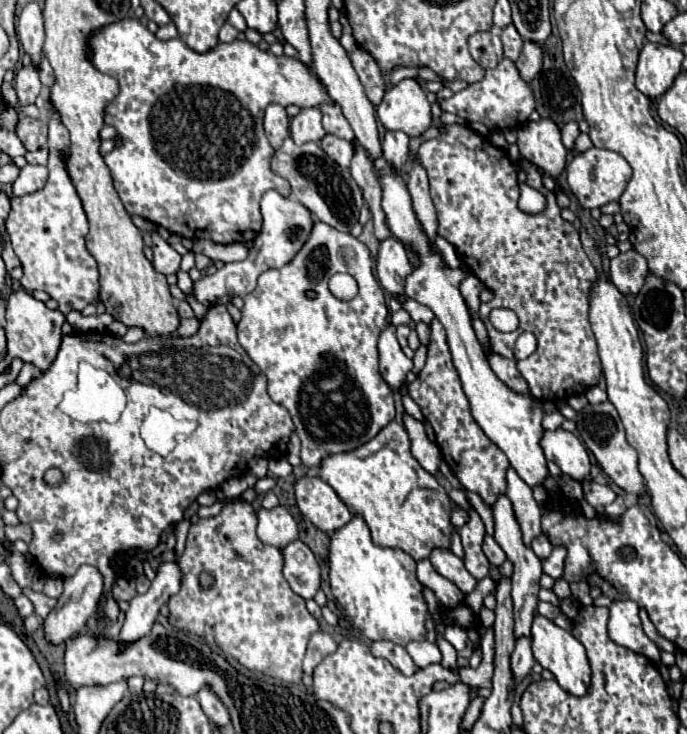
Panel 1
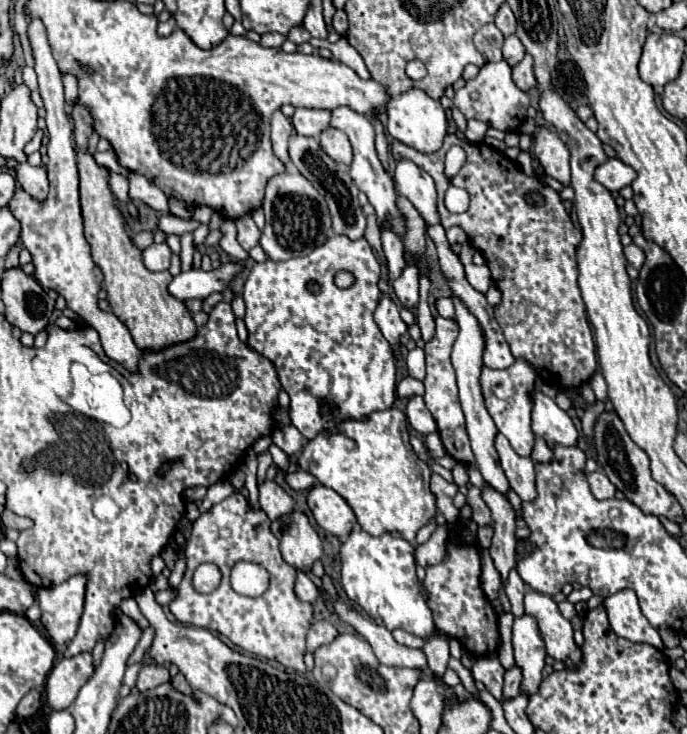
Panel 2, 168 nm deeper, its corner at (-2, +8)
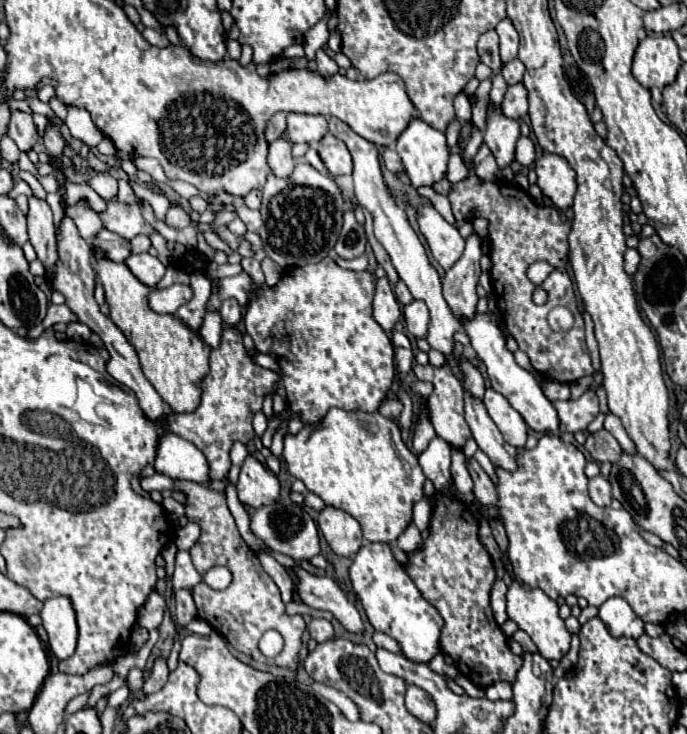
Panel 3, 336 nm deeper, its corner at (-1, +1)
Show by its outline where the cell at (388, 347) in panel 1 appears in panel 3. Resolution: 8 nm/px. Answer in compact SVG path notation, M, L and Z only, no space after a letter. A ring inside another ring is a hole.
M386 277L376 281L374 295L374 319L382 325L382 329L390 331L396 325L396 317L400 317L400 303L396 301L394 289Z

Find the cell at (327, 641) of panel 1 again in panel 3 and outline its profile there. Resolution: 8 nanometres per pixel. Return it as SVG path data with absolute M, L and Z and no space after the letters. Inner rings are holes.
M312 619L308 623L308 631L310 631L310 637L314 641L328 641L328 639L334 639L334 629L332 629L332 623L326 621L326 619Z

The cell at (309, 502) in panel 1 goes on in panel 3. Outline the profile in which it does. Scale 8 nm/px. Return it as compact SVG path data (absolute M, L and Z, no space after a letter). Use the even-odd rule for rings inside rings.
M326 507L318 517L318 525L330 549L340 557L350 557L364 545L360 523L336 507Z

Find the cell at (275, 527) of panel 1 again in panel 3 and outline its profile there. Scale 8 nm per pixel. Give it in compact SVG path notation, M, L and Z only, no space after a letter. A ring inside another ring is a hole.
M248 455L244 459L236 489L238 489L238 499L252 509L270 505L280 495L278 477L268 469L264 469L264 465L254 455Z

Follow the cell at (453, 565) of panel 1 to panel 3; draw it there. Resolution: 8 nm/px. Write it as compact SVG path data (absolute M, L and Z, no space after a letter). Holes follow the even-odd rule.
M410 523L410 525L402 531L402 535L396 539L396 543L398 543L398 547L400 547L404 553L408 553L408 549L416 549L416 545L420 545L420 535L418 535L416 525Z

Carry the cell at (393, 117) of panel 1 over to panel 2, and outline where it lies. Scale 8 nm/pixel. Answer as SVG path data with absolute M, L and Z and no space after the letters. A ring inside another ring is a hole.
M411 88L395 98L389 98L387 102L387 130L389 134L399 140L405 142L421 152L435 152L441 148L443 144L443 136L447 134L447 118L445 118L445 110L443 106L433 100L431 96L427 96L425 90L421 88Z

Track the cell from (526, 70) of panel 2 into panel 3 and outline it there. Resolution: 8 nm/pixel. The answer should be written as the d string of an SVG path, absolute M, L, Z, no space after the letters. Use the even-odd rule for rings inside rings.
M522 83L508 87L500 109L502 109L504 117L518 119L518 121L528 113L528 93L526 93L526 89L524 89Z

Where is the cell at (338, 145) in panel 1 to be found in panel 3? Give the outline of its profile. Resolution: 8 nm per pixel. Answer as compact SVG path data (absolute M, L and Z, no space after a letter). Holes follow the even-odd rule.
M326 133L320 139L318 155L324 161L330 175L350 175L352 173L352 157L348 153L348 147L334 135Z

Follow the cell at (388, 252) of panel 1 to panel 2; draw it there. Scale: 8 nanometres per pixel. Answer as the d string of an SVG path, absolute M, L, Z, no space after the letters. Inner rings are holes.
M405 266L393 280L393 290L405 308L415 308L419 302L419 270L415 266Z

